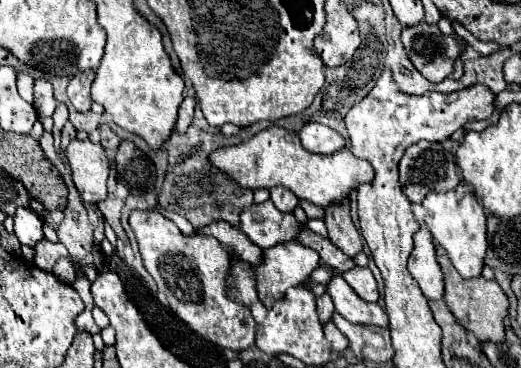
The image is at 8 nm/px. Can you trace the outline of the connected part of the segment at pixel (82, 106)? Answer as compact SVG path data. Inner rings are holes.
M86 70L86 72L78 72L70 78L68 84L68 98L72 102L72 106L78 112L86 112L90 110L92 98L90 98L90 86L94 80L94 70Z

